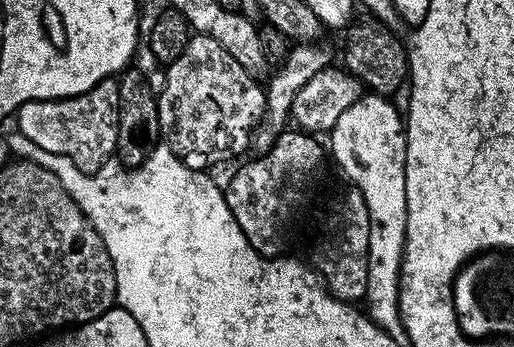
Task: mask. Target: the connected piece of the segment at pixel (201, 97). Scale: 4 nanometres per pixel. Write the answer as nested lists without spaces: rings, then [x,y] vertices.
[[[193,35],[186,50],[174,63],[167,65],[165,86],[158,92],[160,111],[160,135],[163,143],[177,156],[205,156],[208,160],[224,160],[228,152],[249,151],[250,137],[261,124],[267,110],[265,89],[253,73],[247,72],[214,38]]]

